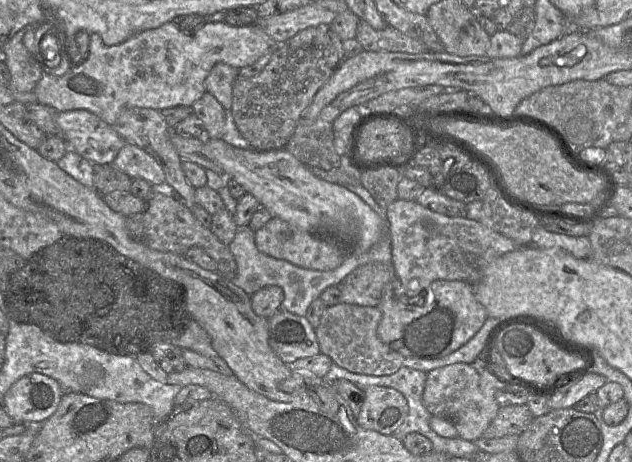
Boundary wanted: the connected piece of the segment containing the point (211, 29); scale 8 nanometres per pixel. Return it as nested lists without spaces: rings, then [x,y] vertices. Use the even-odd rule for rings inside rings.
[[[171,21],[156,29],[139,32],[114,46],[106,46],[101,36],[93,33],[90,34],[87,59],[61,77],[42,70],[34,93],[38,104],[48,106],[56,112],[86,110],[112,126],[124,108],[151,108],[161,111],[177,106],[192,106],[206,92],[204,81],[217,63],[241,69],[254,64],[270,50],[274,51],[274,45],[270,37],[257,25],[234,27],[225,22],[205,23],[195,33],[183,33]]]

